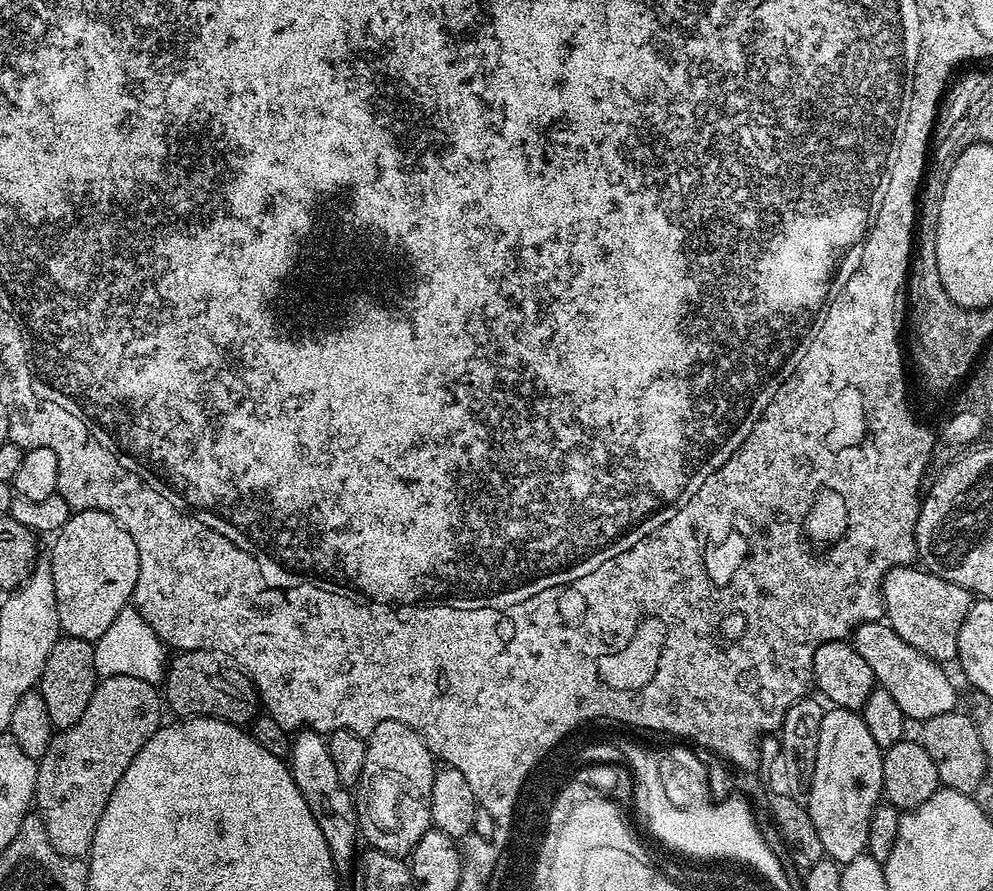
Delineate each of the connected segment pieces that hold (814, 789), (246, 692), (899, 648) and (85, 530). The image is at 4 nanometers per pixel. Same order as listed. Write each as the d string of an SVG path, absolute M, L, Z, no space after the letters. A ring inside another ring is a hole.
M829 707L822 718L822 731L818 733L818 758L814 762L814 770L812 778L807 785L808 800L806 799L806 807L810 814L810 822L814 822L814 830L818 830L818 835L822 845L825 846L826 852L832 852L836 863L843 866L854 862L854 858L865 855L868 847L868 835L870 834L870 818L874 814L877 804L881 803L884 787L882 786L882 762L884 761L884 753L878 746L878 742L874 742L874 737L870 735L870 730L866 730L866 722L860 712L851 712L845 708Z
M199 648L193 652L177 651L167 665L162 681L162 700L180 718L215 716L241 726L256 720L261 707L260 697L251 680L239 668L226 662L225 657Z
M875 620L858 626L850 637L850 643L858 654L862 654L866 666L870 666L877 685L892 695L909 721L923 722L938 714L957 711L956 688L944 673L943 663L930 659L922 654L922 650L914 650L910 642L902 642L886 622Z
M102 510L73 511L66 523L61 526L60 531L55 533L53 540L56 541L52 544L50 559L52 561L52 573L54 574L54 598L58 598L58 622L60 623L61 633L66 636L94 642L98 638L102 638L102 634L106 634L107 628L113 624L114 618L118 618L118 614L122 614L122 610L129 607L134 590L140 582L140 555L138 554L138 546L134 546L134 538L130 538L127 530L114 517Z

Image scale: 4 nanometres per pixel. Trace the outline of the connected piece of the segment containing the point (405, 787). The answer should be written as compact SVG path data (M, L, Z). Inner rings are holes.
M387 720L382 722L372 735L367 737L364 745L366 762L362 766L359 784L354 788L356 801L356 822L361 837L368 839L368 848L377 848L391 856L407 857L418 846L422 834L432 828L430 818L430 786L434 782L437 765L434 763L428 741L423 740L417 732L410 730L402 722Z

